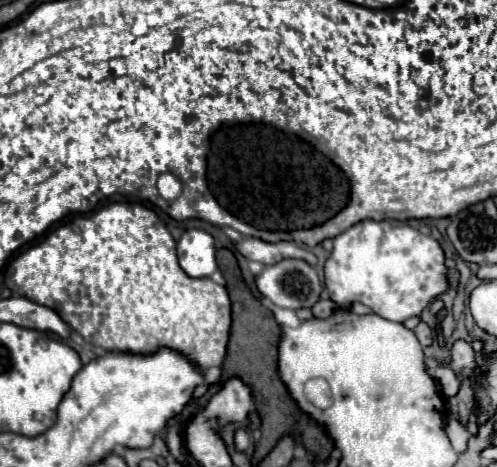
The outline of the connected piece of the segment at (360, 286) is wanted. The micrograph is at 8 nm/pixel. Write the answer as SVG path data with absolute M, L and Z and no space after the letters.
M368 219L336 235L332 243L332 253L324 263L324 285L338 307L360 301L376 315L402 323L418 317L424 307L450 289L440 243L410 225Z

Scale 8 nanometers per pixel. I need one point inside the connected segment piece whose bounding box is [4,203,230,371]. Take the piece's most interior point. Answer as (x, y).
(116, 281)

